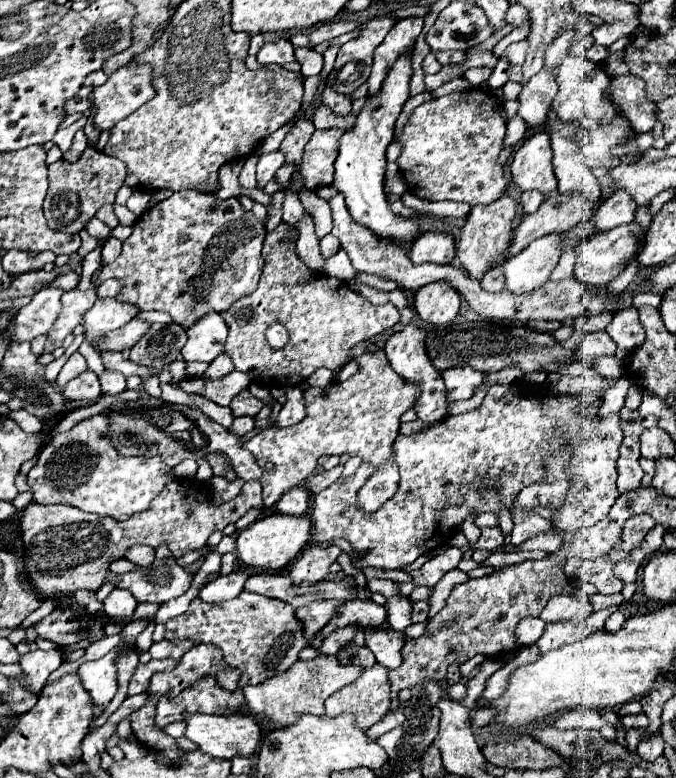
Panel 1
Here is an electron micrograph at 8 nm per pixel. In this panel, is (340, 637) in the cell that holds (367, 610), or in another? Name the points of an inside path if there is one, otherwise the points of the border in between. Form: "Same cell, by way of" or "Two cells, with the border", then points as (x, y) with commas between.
Two cells, with the border (324, 638), (340, 627), (353, 625), (357, 628)

